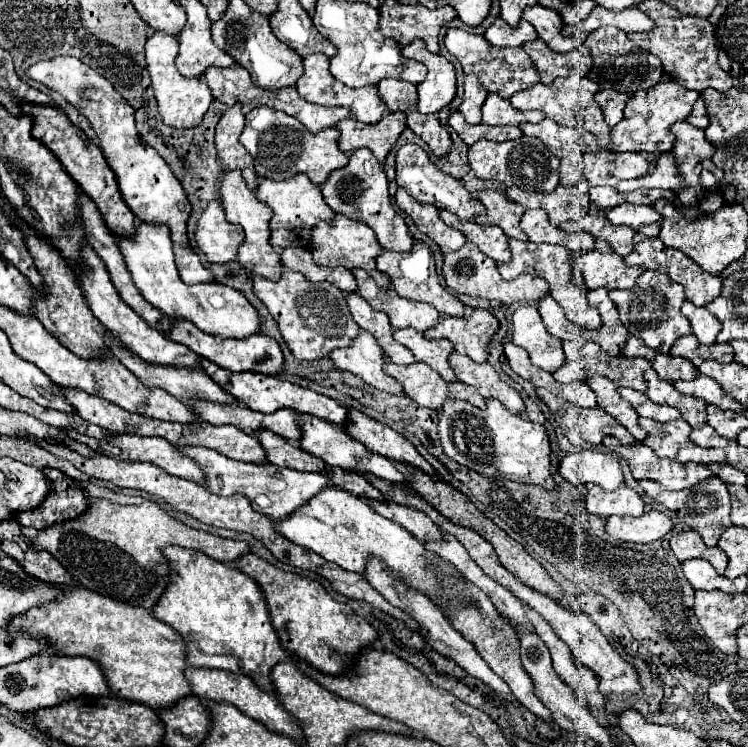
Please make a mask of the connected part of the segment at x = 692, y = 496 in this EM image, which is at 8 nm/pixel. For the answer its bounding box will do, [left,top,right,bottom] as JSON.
[638,475,732,547]

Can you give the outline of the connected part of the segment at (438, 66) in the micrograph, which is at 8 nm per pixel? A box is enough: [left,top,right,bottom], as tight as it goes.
[402,39,456,113]

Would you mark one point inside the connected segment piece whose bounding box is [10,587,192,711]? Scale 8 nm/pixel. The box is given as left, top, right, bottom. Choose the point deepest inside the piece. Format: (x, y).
(144, 660)

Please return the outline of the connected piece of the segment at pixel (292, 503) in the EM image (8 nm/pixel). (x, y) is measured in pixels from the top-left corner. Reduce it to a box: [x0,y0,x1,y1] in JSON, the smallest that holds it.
[180,447,332,521]

